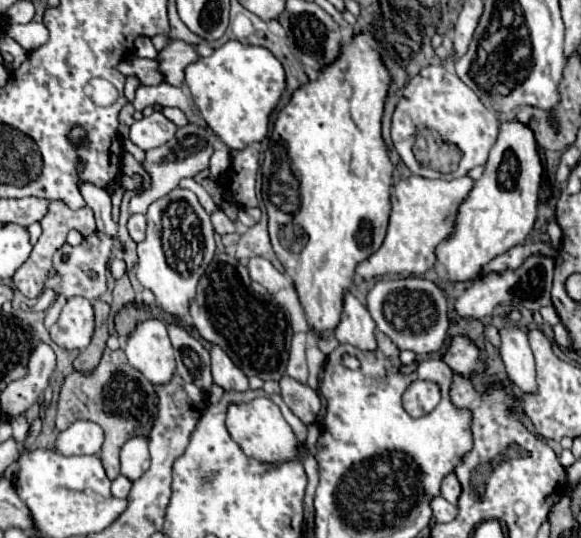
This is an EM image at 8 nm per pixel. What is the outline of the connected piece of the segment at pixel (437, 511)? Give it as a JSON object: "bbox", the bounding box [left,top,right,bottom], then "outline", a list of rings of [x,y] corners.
{"bbox":[430,496,458,522],"outline":[[[442,496],[434,498],[430,506],[432,506],[436,522],[452,522],[456,518],[456,514],[458,514],[458,508],[454,504],[450,504],[448,500],[444,500]]]}

